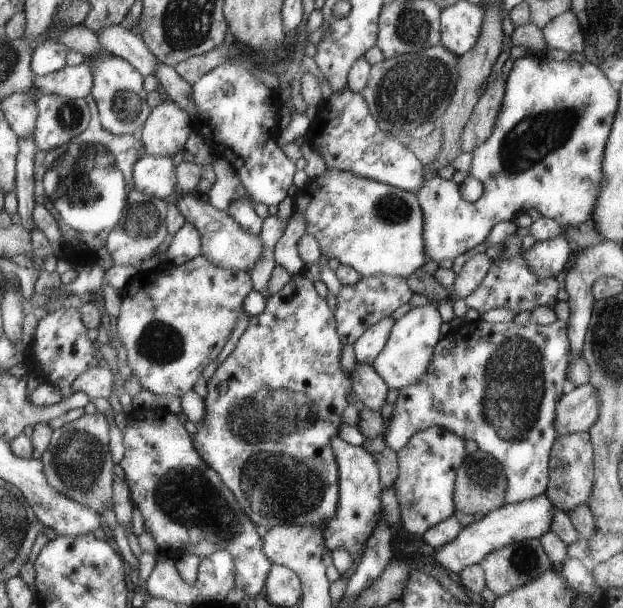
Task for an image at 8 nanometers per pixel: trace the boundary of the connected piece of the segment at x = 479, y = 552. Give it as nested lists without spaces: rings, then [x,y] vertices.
[[[545,494],[520,502],[503,504],[491,513],[483,515],[480,520],[465,526],[448,545],[434,550],[433,560],[437,564],[441,564],[449,573],[459,574],[461,570],[465,569],[465,566],[479,563],[481,558],[488,557],[493,550],[501,549],[501,546],[509,545],[509,542],[539,539],[540,536],[551,530],[553,514],[555,513],[555,504]]]

